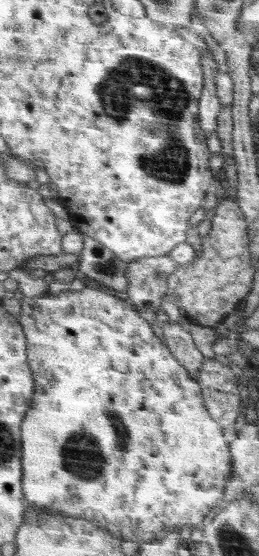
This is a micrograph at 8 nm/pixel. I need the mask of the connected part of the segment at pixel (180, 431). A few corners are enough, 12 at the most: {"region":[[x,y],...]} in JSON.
{"region":[[25,297],[31,512],[203,526],[233,454],[135,304]]}

